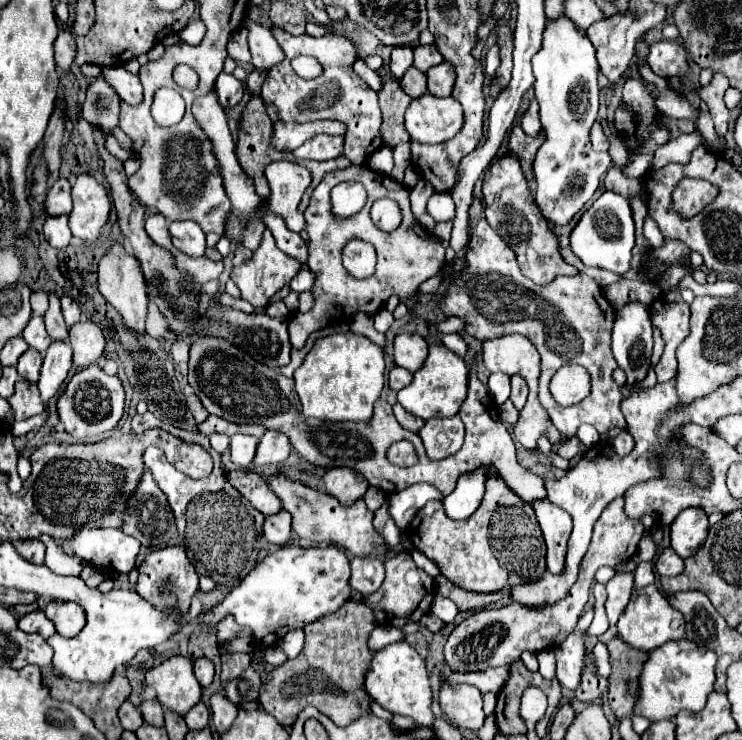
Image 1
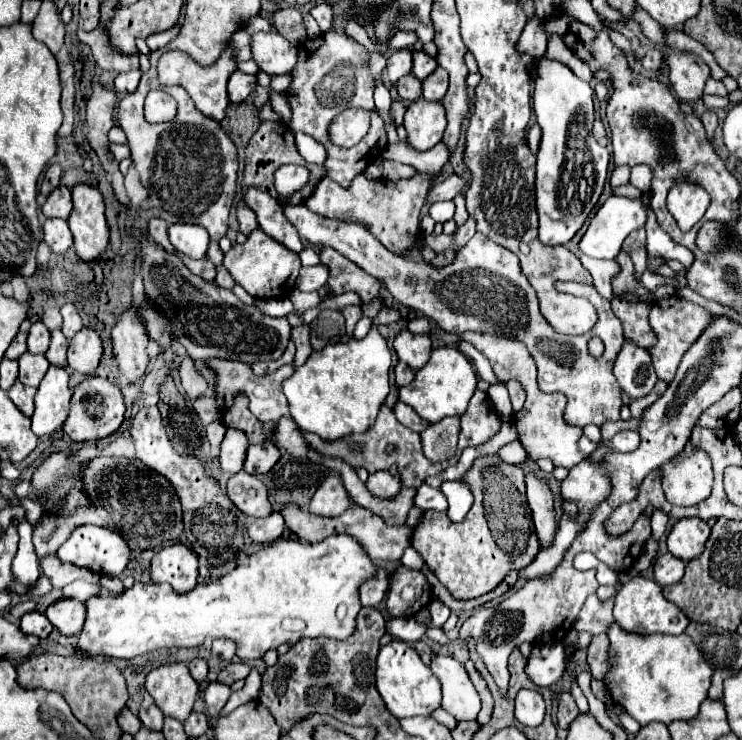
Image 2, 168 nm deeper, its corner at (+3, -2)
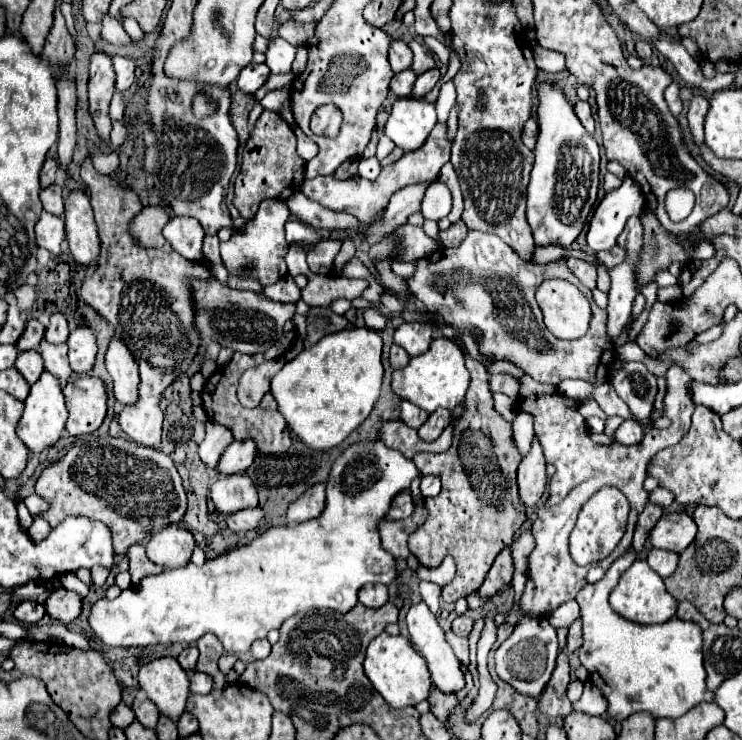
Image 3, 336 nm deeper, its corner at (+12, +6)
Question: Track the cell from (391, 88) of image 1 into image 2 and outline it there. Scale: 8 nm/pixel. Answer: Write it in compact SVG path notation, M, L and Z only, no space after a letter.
M395 99L395 101L391 103L389 115L391 115L391 119L393 119L395 127L401 127L401 125L403 125L403 115L405 115L405 103L403 103L403 101L399 101L399 99Z

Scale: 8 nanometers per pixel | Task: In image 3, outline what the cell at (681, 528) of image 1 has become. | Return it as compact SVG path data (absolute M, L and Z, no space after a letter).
M686 511L666 513L650 531L650 543L656 549L680 553L696 537L696 523Z

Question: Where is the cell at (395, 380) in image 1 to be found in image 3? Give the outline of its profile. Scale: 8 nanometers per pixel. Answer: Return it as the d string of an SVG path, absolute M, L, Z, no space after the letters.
M392 345L392 351L390 351L390 363L392 363L392 369L404 369L410 361L410 355L398 347L398 345Z

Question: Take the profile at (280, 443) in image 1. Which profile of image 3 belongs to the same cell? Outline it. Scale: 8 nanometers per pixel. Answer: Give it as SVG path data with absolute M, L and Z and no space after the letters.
M234 441L228 445L228 449L222 453L216 471L218 475L234 475L246 471L256 455L256 443L254 441Z

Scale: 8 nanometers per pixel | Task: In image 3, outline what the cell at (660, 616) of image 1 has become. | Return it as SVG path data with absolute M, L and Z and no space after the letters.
M634 561L632 567L628 567L622 573L618 585L610 593L610 605L624 619L630 619L634 623L644 623L644 625L664 623L674 617L674 599L668 595L660 575L646 561Z

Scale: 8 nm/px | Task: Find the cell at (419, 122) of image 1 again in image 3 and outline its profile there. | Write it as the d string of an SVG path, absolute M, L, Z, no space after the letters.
M398 99L386 121L386 135L404 151L416 151L436 125L436 109L424 99Z

